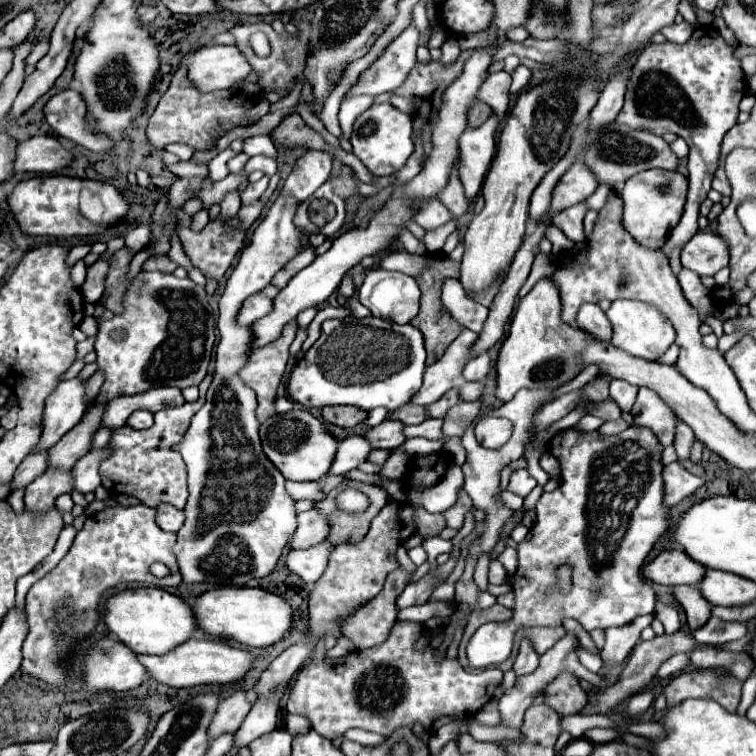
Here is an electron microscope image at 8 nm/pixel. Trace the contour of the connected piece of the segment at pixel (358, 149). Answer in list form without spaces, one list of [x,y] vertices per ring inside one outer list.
[[[373,104],[355,120],[351,144],[353,144],[353,154],[359,160],[363,160],[363,164],[371,174],[389,176],[397,172],[413,154],[415,146],[411,140],[411,118],[409,114],[399,112],[391,104]]]

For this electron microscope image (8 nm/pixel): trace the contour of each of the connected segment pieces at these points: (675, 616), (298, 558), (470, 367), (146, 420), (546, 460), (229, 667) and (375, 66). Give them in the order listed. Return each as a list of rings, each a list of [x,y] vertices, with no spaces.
[[[659,600],[655,606],[655,618],[659,618],[663,622],[667,634],[673,634],[679,630],[679,612],[673,604],[665,604]]]
[[[321,542],[315,548],[307,550],[291,550],[287,554],[287,568],[295,572],[305,584],[315,584],[327,568],[329,554],[331,554],[331,544],[327,542]]]
[[[485,352],[475,356],[475,358],[471,358],[467,362],[465,370],[463,370],[463,378],[465,380],[483,380],[487,376],[487,372],[489,372],[489,366],[491,366],[489,362],[491,362],[489,354],[485,354]]]
[[[135,410],[129,420],[127,420],[127,426],[135,428],[135,430],[143,430],[143,428],[151,428],[153,424],[153,414],[147,412],[147,410]]]
[[[545,452],[545,454],[539,458],[539,464],[541,464],[541,468],[543,468],[549,476],[553,476],[553,478],[559,476],[559,462],[557,462],[555,456],[551,456],[549,452]]]
[[[191,638],[187,640],[187,644],[181,644],[179,648],[163,656],[145,654],[145,656],[139,656],[139,660],[145,664],[151,678],[173,688],[193,688],[193,686],[205,686],[205,684],[237,682],[249,672],[253,664],[253,656],[247,650],[229,646],[227,642],[217,640],[217,638],[203,638],[203,640]]]
[[[411,24],[387,46],[383,56],[379,56],[365,72],[359,74],[357,82],[349,88],[343,100],[351,96],[359,96],[359,94],[377,96],[377,94],[399,88],[405,82],[409,70],[417,62],[415,60],[417,40],[419,40],[419,32]]]

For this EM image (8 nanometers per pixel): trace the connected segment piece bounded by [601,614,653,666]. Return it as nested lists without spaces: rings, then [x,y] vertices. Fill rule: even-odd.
[[[653,614],[651,616],[643,616],[641,620],[633,620],[627,626],[617,626],[617,628],[607,628],[607,642],[601,650],[601,658],[605,666],[617,666],[621,664],[633,650],[633,646],[639,642],[641,630],[647,628],[653,622]]]

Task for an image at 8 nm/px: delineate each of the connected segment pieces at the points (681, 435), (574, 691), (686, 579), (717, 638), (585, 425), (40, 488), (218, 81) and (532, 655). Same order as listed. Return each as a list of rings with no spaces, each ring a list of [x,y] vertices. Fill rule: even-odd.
[[[679,422],[677,424],[677,438],[675,438],[675,450],[677,450],[679,460],[687,460],[691,456],[693,442],[695,442],[693,430],[685,422]]]
[[[569,672],[557,676],[545,688],[545,704],[553,708],[557,714],[579,714],[587,704],[587,692],[579,686],[579,680]]]
[[[665,550],[661,552],[653,562],[649,562],[645,568],[645,578],[667,584],[667,586],[679,586],[679,584],[699,584],[705,576],[705,566],[695,564],[693,558],[689,558],[683,550]]]
[[[711,616],[711,620],[693,632],[695,640],[701,644],[725,644],[737,638],[743,638],[747,632],[743,622],[723,622],[715,616]]]
[[[587,414],[575,425],[575,428],[583,432],[591,432],[597,430],[604,422],[602,418]]]
[[[47,470],[45,474],[41,474],[39,478],[35,478],[27,488],[25,488],[25,508],[33,514],[45,514],[47,510],[55,508],[55,498],[71,492],[71,470],[63,472],[63,470]]]
[[[203,46],[185,56],[185,66],[187,78],[201,92],[231,88],[251,72],[237,46]]]
[[[523,638],[523,640],[521,640],[521,648],[519,648],[519,656],[517,656],[517,660],[515,660],[513,670],[517,672],[517,676],[523,676],[523,674],[531,674],[531,672],[537,668],[537,664],[539,664],[539,654],[537,654],[537,650],[533,648],[531,640]]]

